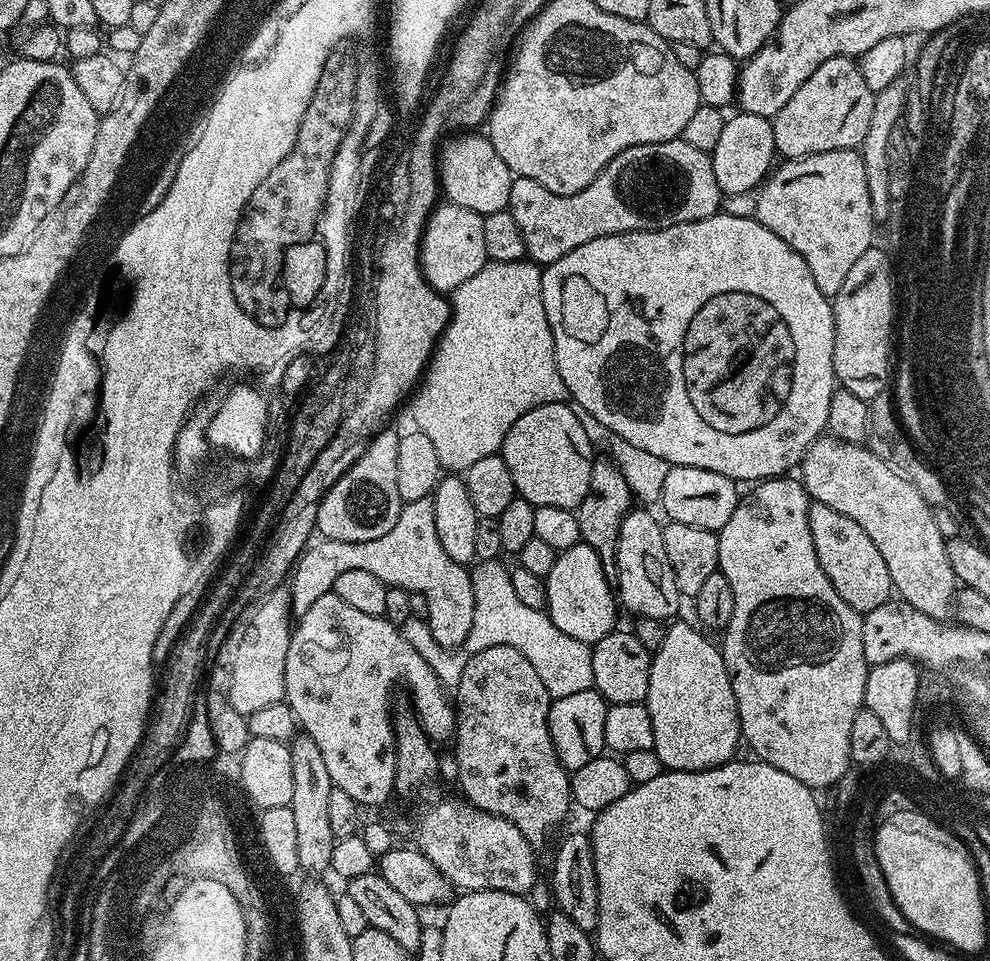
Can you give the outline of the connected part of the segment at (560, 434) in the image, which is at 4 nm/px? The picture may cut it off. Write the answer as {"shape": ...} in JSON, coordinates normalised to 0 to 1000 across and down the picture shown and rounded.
{"shape":[[[576,419],[553,420],[552,422],[539,422],[539,427],[531,427],[519,443],[515,443],[515,452],[511,452],[508,464],[503,473],[511,481],[515,489],[515,497],[519,497],[521,515],[524,519],[534,520],[536,524],[546,529],[547,527],[568,527],[581,531],[592,518],[592,510],[596,510],[596,493],[600,482],[600,465],[588,442],[581,435]]]}

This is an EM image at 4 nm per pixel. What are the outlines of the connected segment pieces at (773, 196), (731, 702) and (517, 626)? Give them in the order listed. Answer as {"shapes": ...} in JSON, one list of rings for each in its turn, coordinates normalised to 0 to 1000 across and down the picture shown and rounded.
{"shapes":[[[[863,154],[855,156],[838,156],[830,160],[822,160],[821,162],[811,162],[808,166],[791,168],[792,172],[781,174],[778,182],[768,193],[764,200],[764,224],[762,228],[770,235],[774,235],[774,239],[778,239],[782,243],[786,243],[786,248],[790,248],[790,252],[794,252],[794,256],[798,256],[810,268],[810,273],[814,273],[814,277],[818,281],[818,285],[822,287],[822,293],[826,296],[826,302],[830,302],[830,306],[837,310],[846,306],[846,302],[851,302],[851,293],[855,293],[855,285],[859,285],[863,273],[867,273],[867,268],[871,268],[871,264],[875,264],[875,260],[882,257],[881,238],[883,232],[880,225],[879,203],[875,194],[875,180],[872,172],[870,159]]],[[[683,648],[675,649],[669,672],[659,680],[657,718],[653,732],[657,751],[661,751],[661,780],[672,800],[680,803],[708,803],[734,795],[744,786],[743,777],[749,774],[745,735],[730,677],[724,671],[722,674],[702,648]]],[[[504,582],[486,583],[476,592],[479,610],[479,651],[471,660],[471,668],[463,674],[447,674],[438,668],[432,655],[431,644],[415,640],[406,652],[408,666],[426,681],[431,691],[442,701],[449,717],[460,717],[467,706],[467,697],[477,680],[491,676],[491,672],[519,672],[535,693],[539,693],[547,714],[552,714],[554,723],[559,726],[572,726],[572,722],[585,722],[599,715],[600,693],[598,675],[593,670],[568,660],[564,651],[554,642],[553,636],[544,637],[531,631],[519,619],[519,606],[514,588],[505,587]]]]}

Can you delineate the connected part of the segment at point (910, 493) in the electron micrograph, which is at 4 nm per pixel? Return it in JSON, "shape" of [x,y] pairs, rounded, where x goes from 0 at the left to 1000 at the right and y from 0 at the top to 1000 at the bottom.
{"shape":[[[832,452],[814,468],[806,484],[806,498],[823,523],[846,531],[846,535],[853,535],[875,552],[879,564],[887,568],[887,576],[891,576],[895,585],[895,593],[899,593],[899,606],[908,623],[923,631],[923,635],[931,635],[931,639],[939,639],[939,643],[944,645],[957,646],[963,640],[968,605],[960,589],[956,559],[947,552],[947,543],[943,543],[942,525],[934,522],[931,514],[927,514],[915,497],[903,493],[903,489],[899,489],[899,485],[895,485],[895,481],[891,481],[891,477],[884,475],[873,462],[860,462]]]}

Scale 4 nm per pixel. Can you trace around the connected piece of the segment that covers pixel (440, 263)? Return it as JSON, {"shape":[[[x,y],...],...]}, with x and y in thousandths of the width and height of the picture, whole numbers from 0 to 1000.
{"shape":[[[456,210],[441,211],[424,249],[424,280],[439,304],[457,306],[494,273],[491,251],[487,245],[488,230],[489,226],[479,219],[471,219],[471,214]]]}

